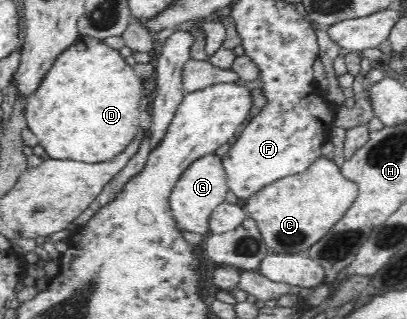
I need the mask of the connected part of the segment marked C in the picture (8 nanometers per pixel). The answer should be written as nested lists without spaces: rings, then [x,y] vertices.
[[[322,155],[302,173],[276,178],[273,182],[262,186],[247,197],[243,208],[247,213],[247,217],[251,217],[256,222],[270,253],[304,253],[309,245],[317,242],[334,225],[334,222],[340,219],[340,216],[354,201],[357,187],[351,181],[344,179],[339,169],[340,167],[336,165],[334,160]]]

